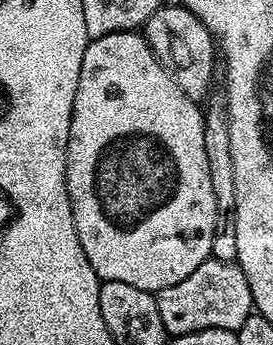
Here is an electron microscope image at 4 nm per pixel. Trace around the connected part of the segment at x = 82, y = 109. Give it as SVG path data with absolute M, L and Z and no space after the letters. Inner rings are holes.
M122 32L102 35L101 38L89 40L86 55L82 55L82 71L78 75L78 91L74 95L74 111L70 119L70 139L66 155L66 183L72 200L74 227L78 231L78 243L90 259L90 267L99 275L101 282L117 281L130 283L153 295L174 283L182 283L186 275L198 271L202 263L212 256L214 227L216 226L216 200L210 187L210 163L206 163L206 139L204 138L204 113L201 106L191 101L178 87L178 83L154 56L147 41L139 32Z

